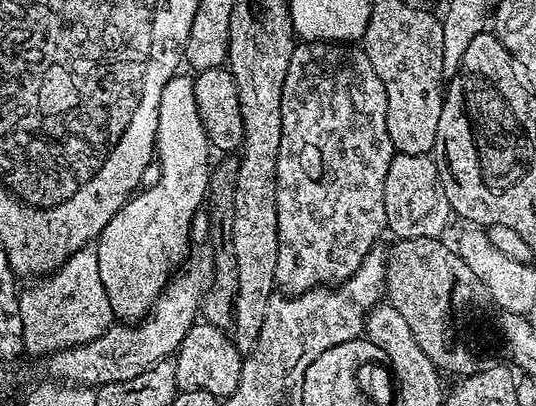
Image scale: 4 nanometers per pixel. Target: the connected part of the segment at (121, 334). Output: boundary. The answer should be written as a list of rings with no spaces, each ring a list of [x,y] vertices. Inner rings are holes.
[[[190,253],[183,269],[174,273],[171,281],[165,285],[165,291],[157,297],[152,310],[140,322],[112,324],[101,336],[91,339],[85,345],[67,347],[48,355],[48,377],[62,384],[96,388],[132,380],[134,376],[139,376],[139,372],[147,372],[147,368],[176,355],[187,332],[198,321],[201,302],[211,288],[212,278],[212,257],[208,253]]]

